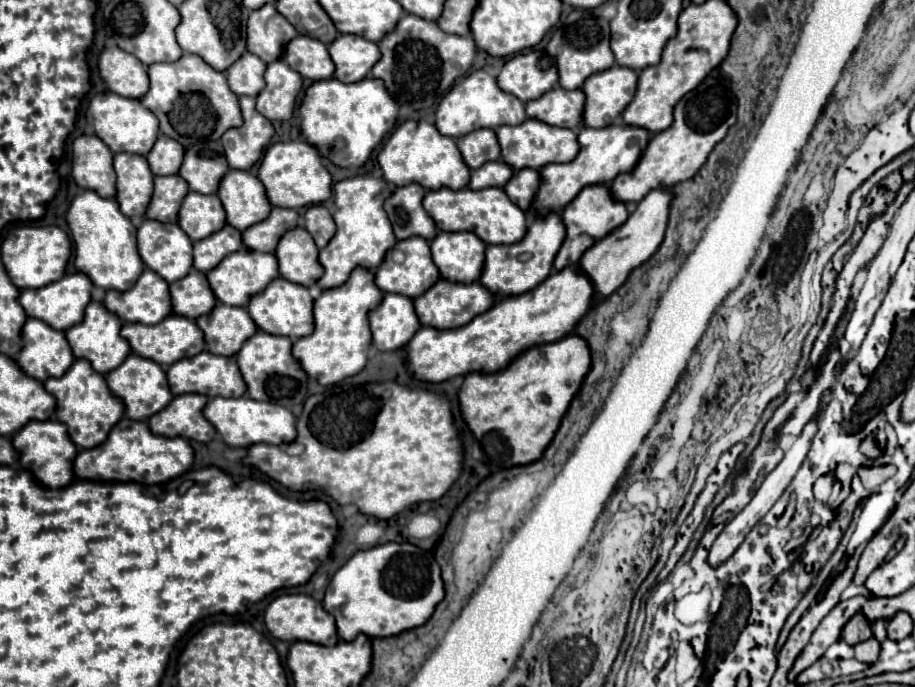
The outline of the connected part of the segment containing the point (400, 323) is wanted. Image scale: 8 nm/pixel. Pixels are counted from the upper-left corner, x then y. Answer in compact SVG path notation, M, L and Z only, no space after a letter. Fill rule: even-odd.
M384 294L382 302L368 312L372 340L378 350L400 350L420 328L412 300L402 294Z

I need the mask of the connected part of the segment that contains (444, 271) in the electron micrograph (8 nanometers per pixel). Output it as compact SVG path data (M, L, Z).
M438 232L430 242L440 276L450 282L472 284L480 278L486 244L472 232Z

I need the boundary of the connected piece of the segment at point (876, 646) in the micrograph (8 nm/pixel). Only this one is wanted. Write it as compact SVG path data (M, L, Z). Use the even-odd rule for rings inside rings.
M868 638L864 642L858 642L854 646L854 652L856 652L856 658L860 662L866 662L866 664L872 664L876 658L878 658L878 652L880 652L880 642L876 638Z

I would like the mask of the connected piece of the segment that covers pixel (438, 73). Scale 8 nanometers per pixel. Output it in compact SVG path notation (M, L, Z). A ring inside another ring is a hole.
M406 14L398 20L396 28L388 32L380 42L382 58L374 64L372 76L380 78L388 94L398 104L408 104L414 110L424 110L436 104L454 84L456 78L464 76L474 60L474 38L472 36L452 36L438 28L436 22Z

